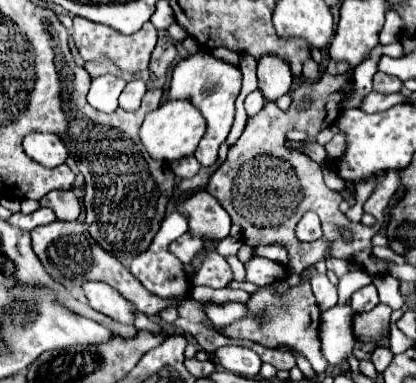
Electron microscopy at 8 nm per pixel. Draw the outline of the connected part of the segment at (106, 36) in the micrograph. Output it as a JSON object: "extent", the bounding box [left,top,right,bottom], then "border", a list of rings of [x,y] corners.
{"extent":[72,18,156,72],"border":[[[74,18],[74,26],[72,26],[72,38],[74,38],[74,44],[80,52],[82,58],[100,58],[100,56],[108,56],[108,58],[114,58],[114,64],[118,64],[122,70],[128,70],[128,72],[140,72],[140,70],[146,70],[148,68],[148,62],[150,62],[150,54],[156,46],[156,28],[152,26],[152,22],[144,24],[142,30],[138,30],[136,34],[120,34],[116,32],[114,28],[110,26],[102,26],[102,24],[96,24],[96,22],[90,22],[86,18]]]}

